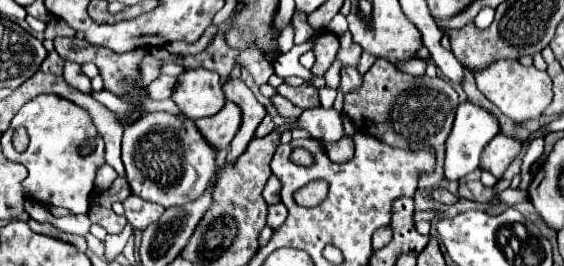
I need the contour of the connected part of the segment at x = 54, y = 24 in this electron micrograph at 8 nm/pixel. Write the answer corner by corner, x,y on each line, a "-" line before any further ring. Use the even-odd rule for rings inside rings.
51,18
47,22
47,28
45,28
45,38
53,40
57,36
75,36
75,30
67,22
63,22
59,18

